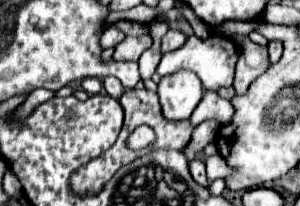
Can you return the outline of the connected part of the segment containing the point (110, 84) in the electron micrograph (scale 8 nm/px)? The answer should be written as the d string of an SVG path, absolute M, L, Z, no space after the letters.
M105 77L103 87L105 87L107 95L109 95L109 97L115 97L115 99L119 99L119 95L123 95L123 91L125 91L123 85L121 85L121 81L115 79L115 77Z

